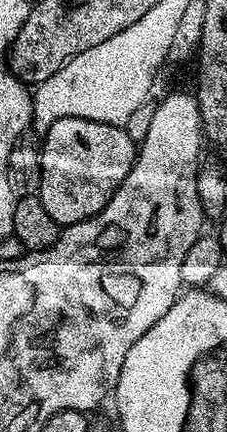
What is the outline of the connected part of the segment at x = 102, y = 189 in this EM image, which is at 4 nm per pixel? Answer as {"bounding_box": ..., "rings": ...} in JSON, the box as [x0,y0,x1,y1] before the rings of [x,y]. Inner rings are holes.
{"bounding_box":[38,119,138,227],"rings":[[[58,119],[58,123],[50,126],[42,137],[42,183],[38,196],[42,207],[46,207],[46,212],[50,214],[50,219],[63,227],[88,221],[98,215],[98,211],[110,203],[114,191],[118,191],[126,175],[130,175],[137,152],[138,145],[130,139],[124,127],[94,123],[90,119]]]}

